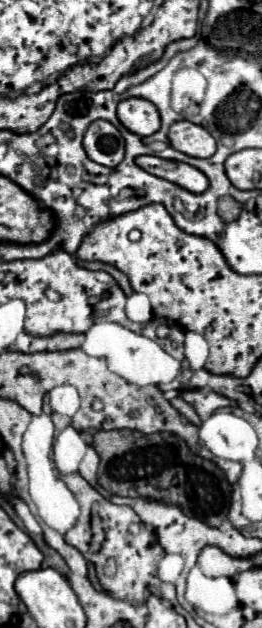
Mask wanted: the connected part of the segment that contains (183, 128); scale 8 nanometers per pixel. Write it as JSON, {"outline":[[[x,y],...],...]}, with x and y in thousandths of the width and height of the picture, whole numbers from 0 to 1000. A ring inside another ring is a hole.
{"outline":[[[718,191],[664,194],[649,201],[641,226],[656,236],[733,252],[802,252],[824,242],[824,223],[771,201],[748,201]]]}

